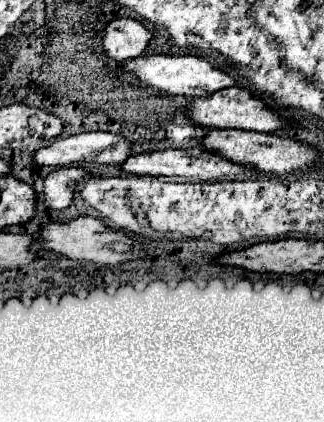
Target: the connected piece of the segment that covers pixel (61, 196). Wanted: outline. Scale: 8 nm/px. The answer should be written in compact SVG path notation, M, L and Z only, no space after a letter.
M82 166L58 168L58 170L50 172L48 178L44 180L44 194L46 194L44 202L46 202L46 206L54 208L54 210L68 208L72 198L74 198L76 186L88 178L90 178L90 172Z

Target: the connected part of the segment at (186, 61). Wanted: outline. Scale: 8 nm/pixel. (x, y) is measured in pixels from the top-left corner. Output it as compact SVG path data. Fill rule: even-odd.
M162 54L162 56L140 56L134 60L124 62L128 72L136 74L142 82L158 88L158 90L166 90L170 94L180 94L180 96L198 96L198 98L206 98L218 90L224 90L228 86L236 86L236 80L230 78L228 74L224 74L222 70L214 68L212 64L208 64L202 58L190 56L190 54Z

